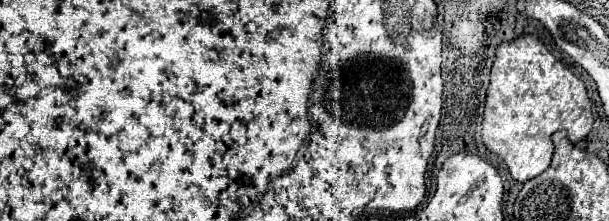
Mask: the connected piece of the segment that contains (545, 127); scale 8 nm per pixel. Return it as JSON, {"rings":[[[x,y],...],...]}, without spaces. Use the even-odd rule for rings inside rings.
{"rings":[[[521,36],[511,42],[499,44],[491,68],[491,84],[487,88],[481,140],[489,152],[503,158],[511,176],[517,182],[527,182],[549,168],[554,152],[554,144],[551,140],[553,132],[565,130],[567,138],[573,144],[577,144],[579,140],[587,138],[591,126],[593,126],[593,114],[591,114],[591,100],[587,96],[585,84],[565,64],[561,64],[537,36]]]}

